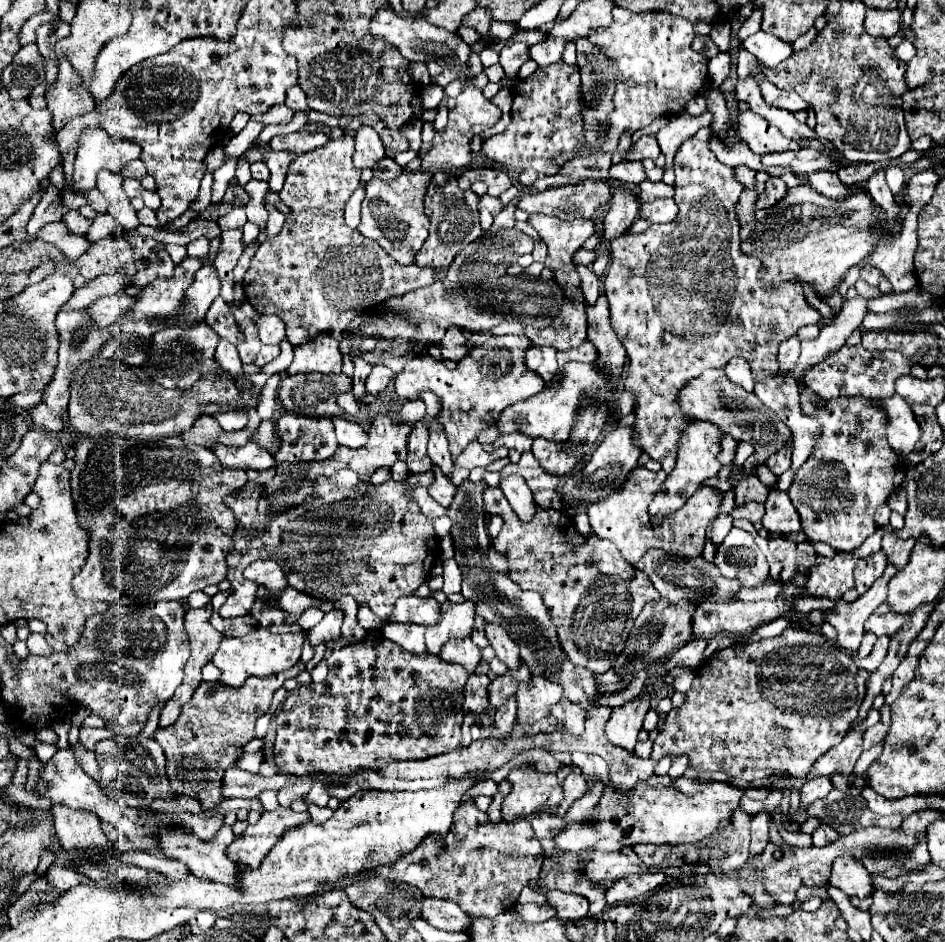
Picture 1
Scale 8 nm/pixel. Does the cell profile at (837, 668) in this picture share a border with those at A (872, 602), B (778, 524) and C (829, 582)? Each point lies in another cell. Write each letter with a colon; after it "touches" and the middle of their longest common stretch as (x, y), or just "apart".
A: touches (844, 649)
B: apart
C: apart

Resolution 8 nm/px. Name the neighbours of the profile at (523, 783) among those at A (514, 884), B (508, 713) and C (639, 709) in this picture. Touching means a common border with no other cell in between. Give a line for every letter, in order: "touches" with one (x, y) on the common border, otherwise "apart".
A: touches (516, 819)
B: apart
C: apart

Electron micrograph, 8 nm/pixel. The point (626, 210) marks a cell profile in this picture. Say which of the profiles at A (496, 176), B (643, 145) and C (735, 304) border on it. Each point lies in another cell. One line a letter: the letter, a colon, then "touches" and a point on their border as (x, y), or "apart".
A: apart
B: apart
C: touches (615, 238)

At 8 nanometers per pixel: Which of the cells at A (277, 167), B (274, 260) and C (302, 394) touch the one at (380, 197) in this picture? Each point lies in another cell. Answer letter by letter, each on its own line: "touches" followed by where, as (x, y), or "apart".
A: apart
B: touches (382, 248)
C: apart

